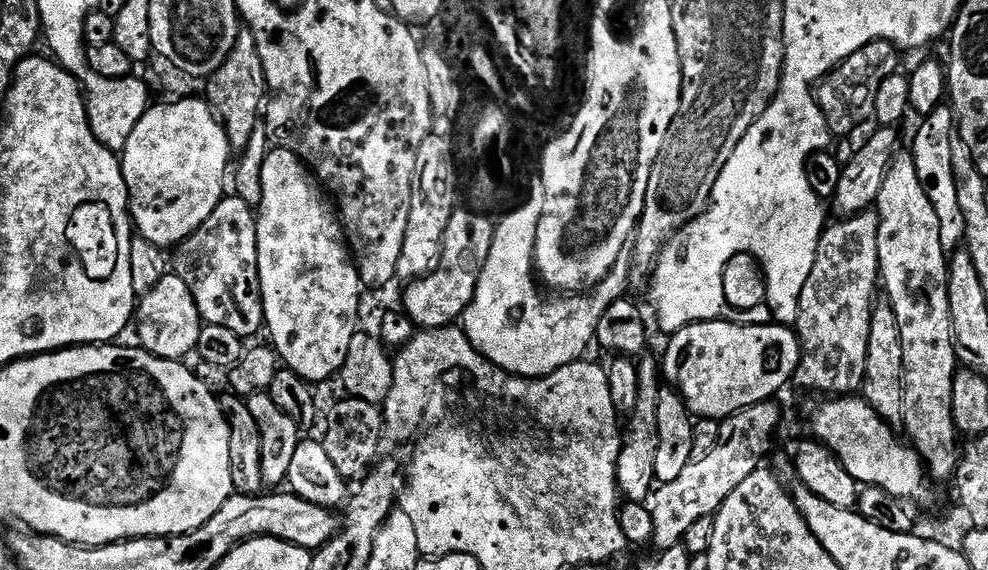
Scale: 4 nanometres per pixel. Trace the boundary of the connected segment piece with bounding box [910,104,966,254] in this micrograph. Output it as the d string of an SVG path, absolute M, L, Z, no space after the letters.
M941 104L920 123L922 124L916 132L910 151L915 158L915 169L918 170L920 184L932 202L940 222L942 248L945 253L951 254L961 247L966 234L966 224L958 203L956 182L952 172L951 137L956 129L955 113L949 105Z

